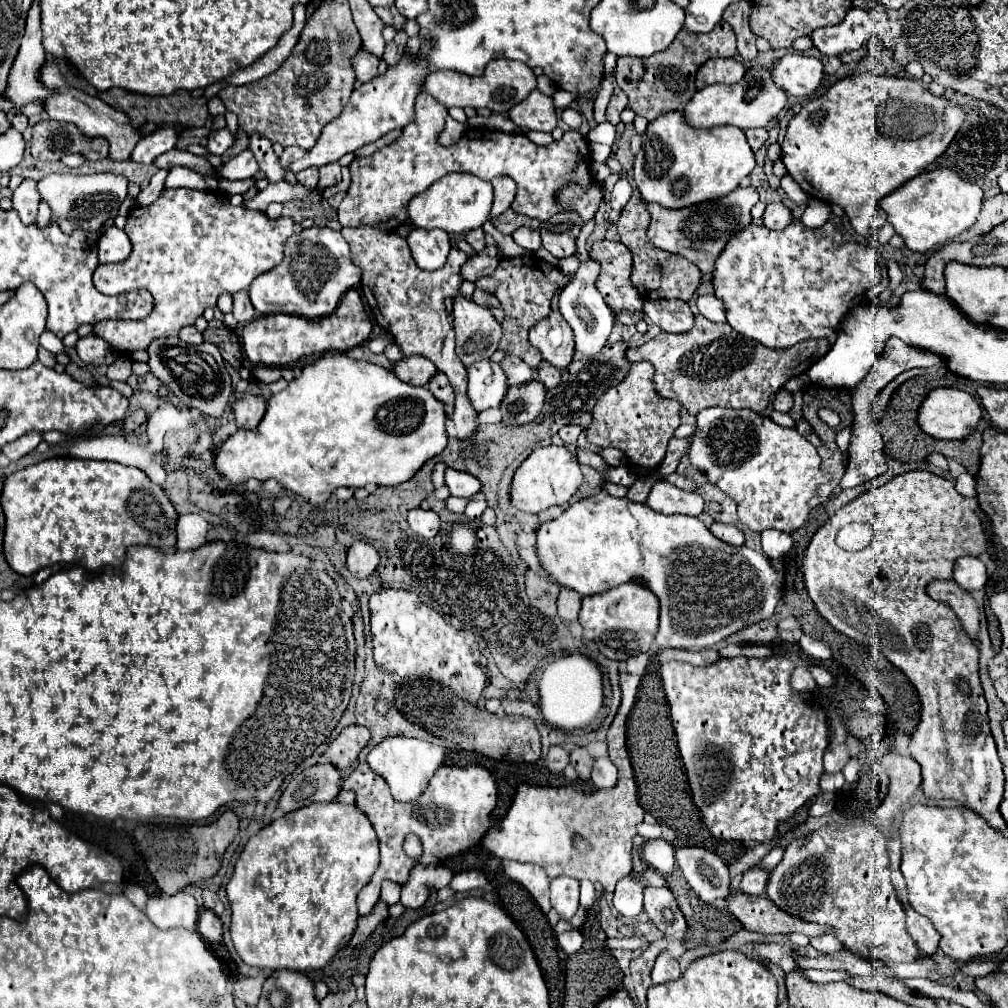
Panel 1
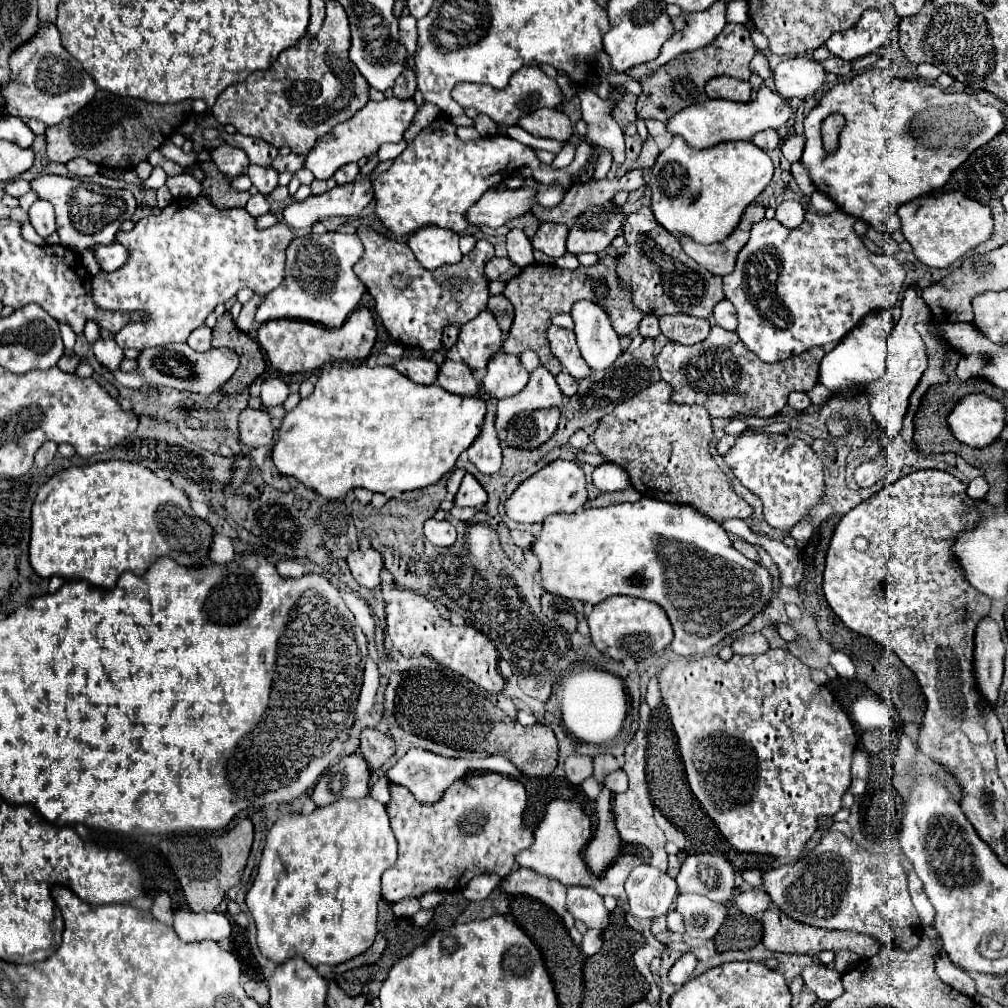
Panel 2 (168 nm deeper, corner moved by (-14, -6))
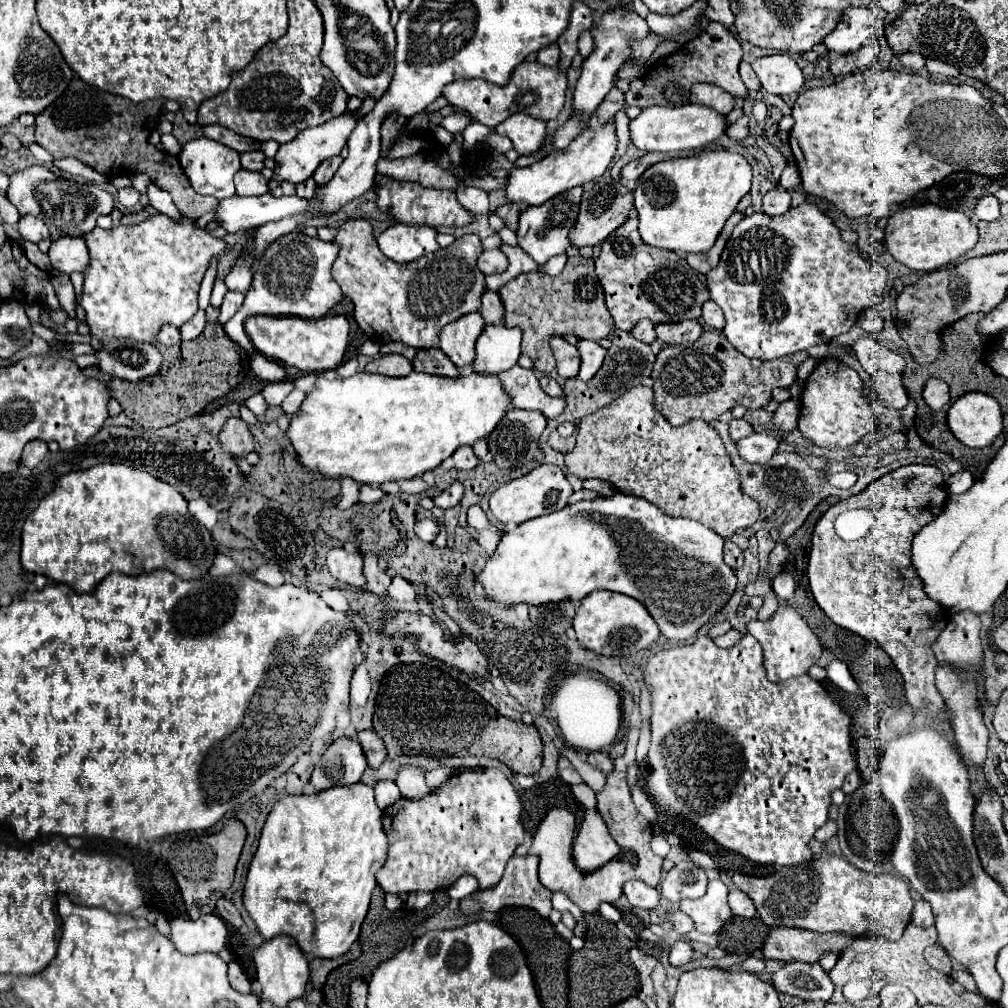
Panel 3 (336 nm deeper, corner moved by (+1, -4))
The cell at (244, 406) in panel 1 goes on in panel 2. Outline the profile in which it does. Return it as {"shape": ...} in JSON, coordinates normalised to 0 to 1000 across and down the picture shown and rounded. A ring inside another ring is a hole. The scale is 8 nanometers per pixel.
{"shape":[[[245,404],[237,412],[237,436],[245,443],[271,441],[271,432],[273,432],[273,426],[271,426],[269,414],[263,406]]]}

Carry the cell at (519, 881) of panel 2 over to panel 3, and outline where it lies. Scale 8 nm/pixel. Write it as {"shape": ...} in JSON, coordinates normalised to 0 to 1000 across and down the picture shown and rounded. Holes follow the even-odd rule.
{"shape":[[[510,848],[504,854],[504,860],[502,860],[502,866],[500,866],[498,874],[484,884],[472,884],[472,886],[460,890],[456,894],[456,904],[460,908],[468,908],[474,902],[494,906],[500,900],[524,900],[524,902],[534,904],[538,910],[544,910],[544,906],[548,902],[548,898],[546,898],[546,888],[548,886],[544,882],[540,882],[540,878],[534,874],[534,854],[536,852],[532,848],[518,848],[518,850]]]}

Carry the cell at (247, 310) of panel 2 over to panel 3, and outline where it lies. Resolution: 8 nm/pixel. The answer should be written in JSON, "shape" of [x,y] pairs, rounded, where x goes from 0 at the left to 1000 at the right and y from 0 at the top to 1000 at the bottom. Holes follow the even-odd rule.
{"shape":[[[226,289],[222,299],[220,299],[220,303],[218,303],[218,314],[216,314],[216,318],[222,322],[238,307],[240,299],[242,299],[242,291],[238,291],[238,289]]]}

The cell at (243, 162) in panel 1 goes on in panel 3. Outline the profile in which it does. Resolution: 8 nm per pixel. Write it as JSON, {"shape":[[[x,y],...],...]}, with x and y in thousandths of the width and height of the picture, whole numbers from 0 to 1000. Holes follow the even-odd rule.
{"shape":[[[238,168],[232,176],[236,193],[262,193],[266,191],[266,178],[260,172]]]}

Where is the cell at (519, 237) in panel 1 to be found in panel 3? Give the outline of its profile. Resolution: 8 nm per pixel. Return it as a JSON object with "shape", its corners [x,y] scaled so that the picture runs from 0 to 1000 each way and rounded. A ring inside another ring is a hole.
{"shape":[[[567,186],[560,191],[554,191],[552,195],[544,197],[542,201],[534,203],[534,205],[524,205],[518,213],[516,213],[516,225],[512,229],[514,235],[514,243],[532,259],[532,261],[542,261],[546,255],[550,253],[558,253],[562,251],[563,245],[567,245],[563,231],[567,229],[571,217],[573,217],[573,209],[575,209],[575,195],[577,195],[577,186]]]}

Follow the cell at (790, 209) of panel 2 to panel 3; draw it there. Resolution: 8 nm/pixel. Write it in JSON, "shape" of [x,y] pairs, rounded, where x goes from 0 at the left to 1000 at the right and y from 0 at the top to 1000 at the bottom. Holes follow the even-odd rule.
{"shape":[[[768,186],[758,193],[758,211],[776,213],[784,207],[784,191],[778,186]]]}

